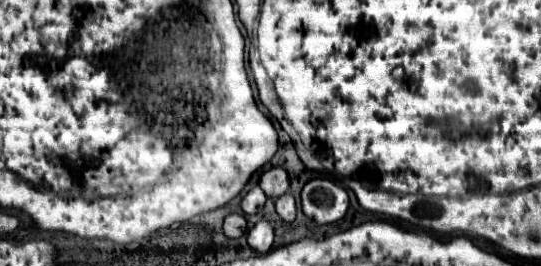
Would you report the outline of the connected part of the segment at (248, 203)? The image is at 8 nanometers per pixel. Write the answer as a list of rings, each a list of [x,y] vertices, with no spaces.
[[[255,185],[255,187],[243,197],[243,201],[241,201],[241,209],[243,209],[247,215],[253,215],[253,213],[259,213],[259,211],[263,209],[265,201],[267,201],[267,197],[265,197],[263,189],[261,189],[259,185]]]

